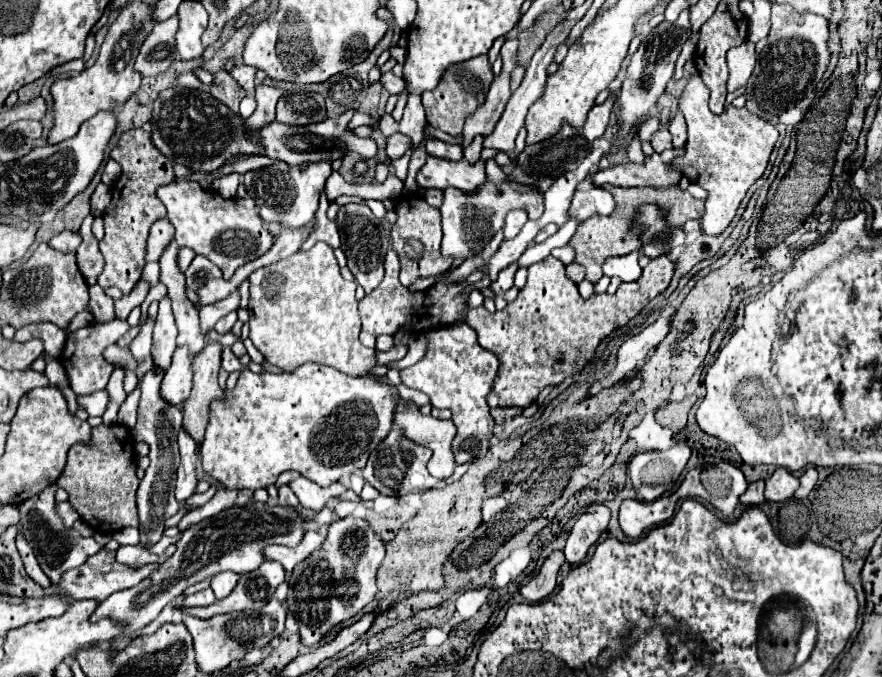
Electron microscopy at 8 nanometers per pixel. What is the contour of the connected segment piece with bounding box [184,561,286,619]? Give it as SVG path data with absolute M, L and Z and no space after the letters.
M264 561L260 569L252 573L244 573L236 585L236 589L220 601L214 601L206 609L184 609L194 617L208 619L216 613L232 613L232 611L258 611L262 609L270 597L274 595L276 587L284 581L284 567L278 561Z

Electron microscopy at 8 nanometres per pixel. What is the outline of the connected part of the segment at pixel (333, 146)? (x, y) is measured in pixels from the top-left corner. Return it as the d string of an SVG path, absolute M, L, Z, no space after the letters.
M354 109L340 115L338 121L332 119L324 119L320 123L312 123L312 125L282 125L282 123L270 123L262 129L262 139L264 139L264 153L272 159L280 159L286 161L288 165L300 165L304 161L334 161L344 157L346 153L358 153L366 159L376 157L378 147L376 141L370 137L358 137L352 129L348 129L350 119L354 117Z

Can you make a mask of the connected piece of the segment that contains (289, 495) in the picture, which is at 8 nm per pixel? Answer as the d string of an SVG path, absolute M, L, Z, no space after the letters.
M282 485L278 489L278 505L294 505L294 507L298 507L298 497L292 493L292 489L288 485Z

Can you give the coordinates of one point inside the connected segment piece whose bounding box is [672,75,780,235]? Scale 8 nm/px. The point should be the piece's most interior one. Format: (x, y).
(725, 154)

